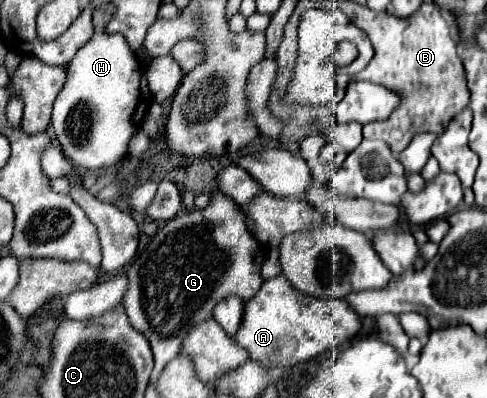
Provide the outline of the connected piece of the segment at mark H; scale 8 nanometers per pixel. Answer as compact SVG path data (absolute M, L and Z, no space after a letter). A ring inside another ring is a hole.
M95 31L67 65L65 87L53 103L51 123L65 157L83 169L115 165L127 153L127 143L141 125L141 119L133 119L141 99L149 101L151 95L143 67L125 38L121 34Z

